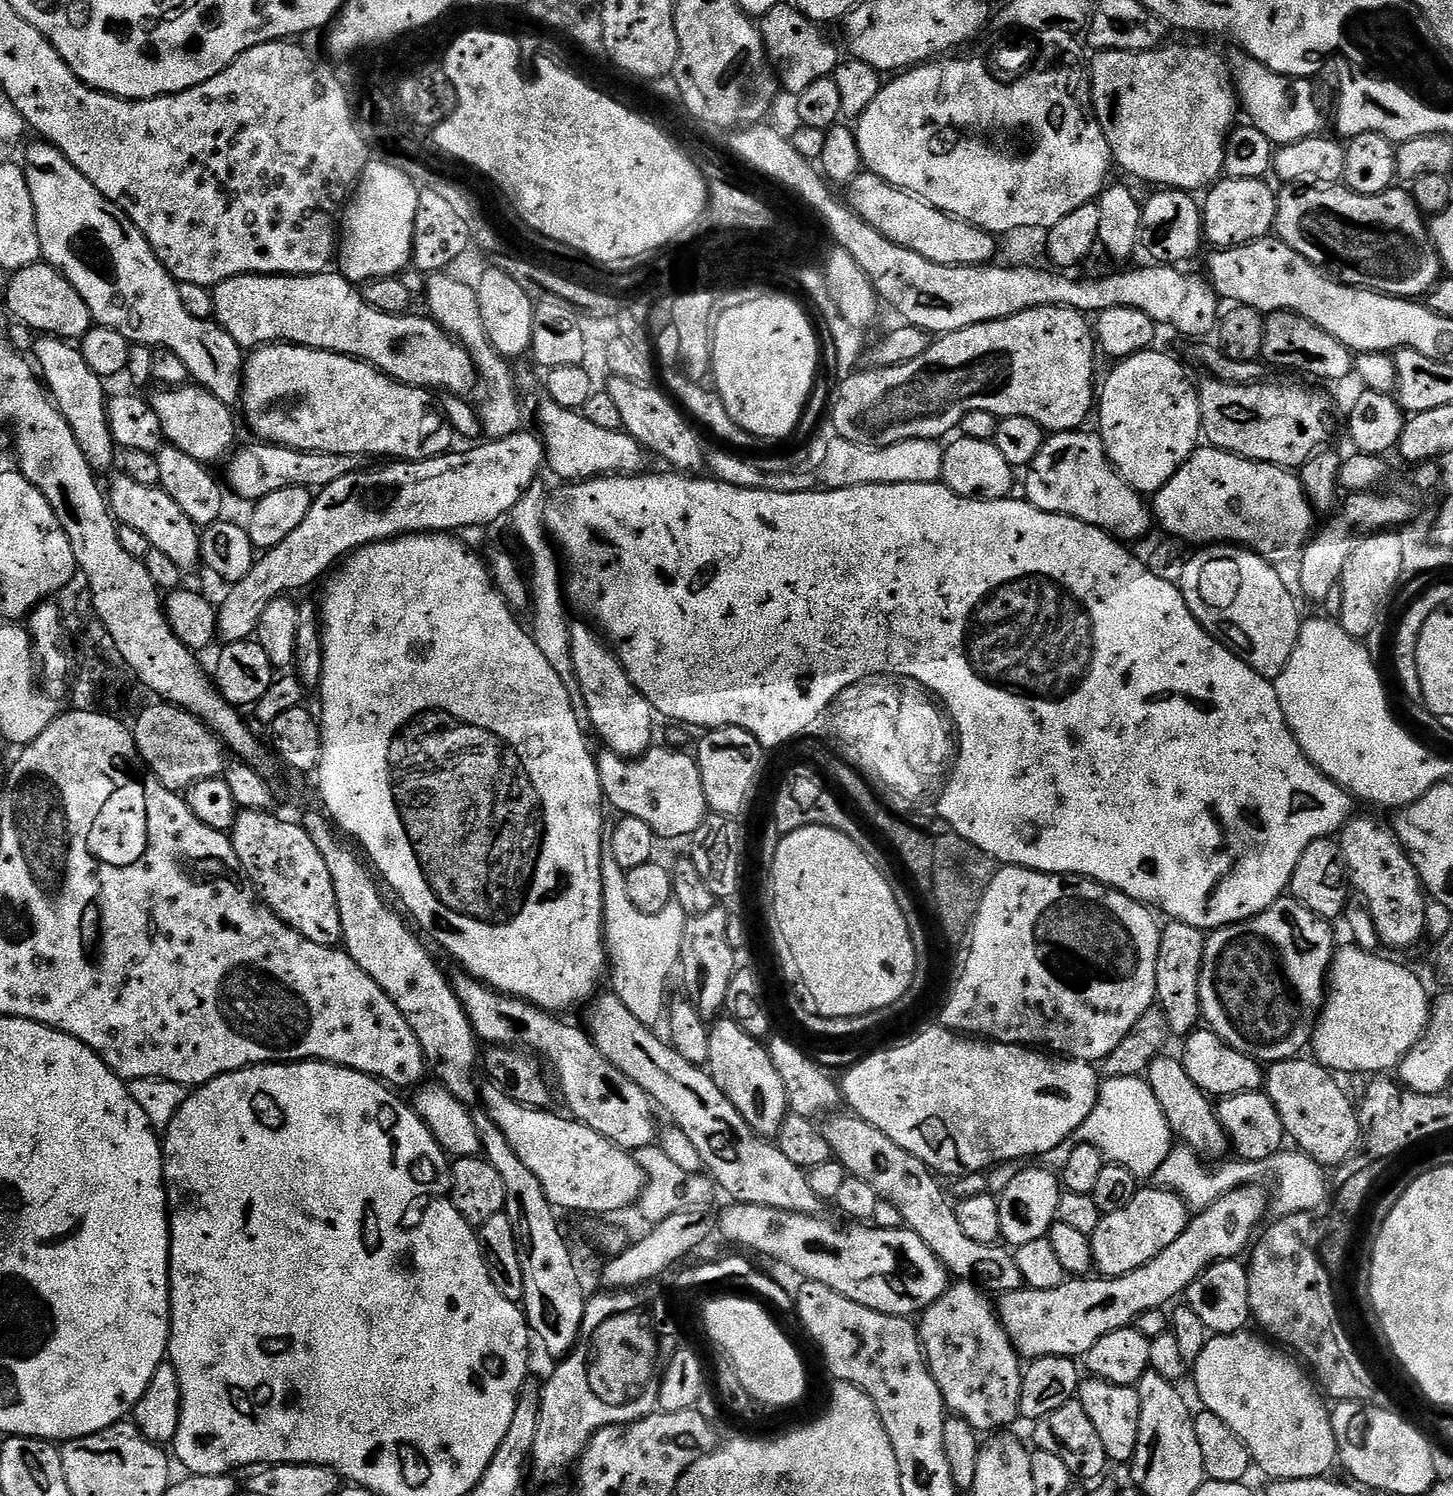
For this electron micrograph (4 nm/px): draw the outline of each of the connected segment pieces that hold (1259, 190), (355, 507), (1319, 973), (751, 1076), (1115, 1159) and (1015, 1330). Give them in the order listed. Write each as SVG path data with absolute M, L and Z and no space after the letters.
M1221 178L1207 189L1208 197L1202 200L1203 239L1216 250L1239 248L1255 240L1265 239L1276 226L1277 189L1261 178Z
M521 430L506 438L486 440L469 448L472 449L464 452L454 450L434 459L388 462L385 468L369 467L346 474L338 478L338 482L330 482L330 486L319 489L306 518L291 531L289 537L265 551L253 563L250 574L227 589L229 592L225 594L224 601L219 601L216 614L219 639L229 644L255 637L258 618L262 618L262 610L266 610L270 602L285 594L296 594L292 592L299 588L310 587L358 548L414 532L458 532L460 528L486 526L503 515L509 515L514 505L531 489L530 484L546 462L544 443L533 431Z
M1281 898L1275 900L1269 908L1262 910L1262 914L1258 914L1254 918L1215 929L1204 941L1204 957L1200 967L1200 1014L1203 1023L1215 1032L1225 1044L1250 1058L1259 1060L1261 1065L1277 1064L1280 1060L1299 1057L1303 1053L1300 1051L1303 1048L1305 1051L1311 1045L1312 1032L1316 1029L1316 1021L1320 1018L1320 1009L1324 1007L1328 969L1332 966L1332 957L1338 947L1338 941L1332 937L1332 927L1333 925L1329 921L1323 920L1321 916L1314 914L1294 898Z
M720 1018L711 1025L710 1058L706 1071L712 1075L718 1090L734 1102L734 1110L742 1114L759 1136L775 1138L780 1133L782 1122L790 1114L786 1086L782 1086L778 1070L774 1070L767 1047L757 1037L746 1034L743 1024L737 1024L731 1018Z
M1107 1077L1097 1091L1094 1110L1086 1122L1072 1132L1071 1137L1048 1151L1042 1158L1043 1165L1051 1171L1062 1172L1071 1151L1078 1144L1093 1145L1105 1161L1126 1166L1137 1178L1144 1180L1146 1176L1153 1177L1158 1166L1166 1160L1166 1155L1174 1147L1174 1137L1145 1077Z
M1245 1184L1227 1192L1204 1211L1195 1213L1184 1233L1174 1238L1162 1254L1138 1266L1138 1270L1096 1280L1068 1278L1054 1290L1034 1290L1025 1286L1018 1292L1003 1293L998 1300L998 1315L1010 1342L1028 1362L1043 1356L1087 1357L1098 1338L1135 1325L1136 1319L1146 1314L1146 1310L1171 1305L1171 1300L1175 1296L1183 1297L1194 1278L1210 1265L1220 1260L1237 1259L1241 1255L1239 1252L1253 1243L1261 1227L1260 1219L1270 1208L1269 1193L1260 1188L1263 1187Z

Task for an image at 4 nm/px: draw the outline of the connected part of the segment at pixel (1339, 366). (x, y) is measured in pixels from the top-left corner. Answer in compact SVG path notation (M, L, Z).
M1270 312L1265 315L1260 355L1265 365L1293 368L1296 372L1305 372L1320 380L1344 380L1354 372L1352 349L1338 342L1334 334L1326 334L1326 330L1314 326L1314 322L1293 312Z

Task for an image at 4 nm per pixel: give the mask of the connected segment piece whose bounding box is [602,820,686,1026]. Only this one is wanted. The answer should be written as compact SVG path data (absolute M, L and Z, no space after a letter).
M606 820L602 830L602 886L603 886L603 928L604 928L604 950L606 953L606 964L610 969L610 980L612 976L611 991L638 1018L638 1022L649 1026L661 1023L666 1012L666 995L664 987L668 984L668 975L677 971L680 962L680 951L682 950L682 930L686 919L682 906L675 902L666 906L666 910L658 910L658 914L642 914L624 896L624 874L618 862L614 862L614 853L611 849L611 835L614 822Z

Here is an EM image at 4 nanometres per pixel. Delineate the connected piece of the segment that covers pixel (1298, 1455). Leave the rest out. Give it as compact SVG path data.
M1245 1330L1229 1336L1213 1335L1202 1350L1202 1354L1198 1354L1194 1371L1196 1371L1196 1392L1204 1403L1201 1405L1207 1411L1218 1414L1218 1418L1222 1418L1222 1422L1226 1422L1226 1426L1230 1426L1230 1430L1234 1430L1234 1434L1242 1438L1255 1467L1257 1469L1260 1467L1268 1478L1293 1480L1325 1477L1329 1473L1327 1471L1337 1463L1338 1450L1331 1411L1321 1391L1315 1381L1306 1376L1307 1371L1291 1355L1285 1354L1267 1339L1259 1340L1250 1333L1251 1331Z

